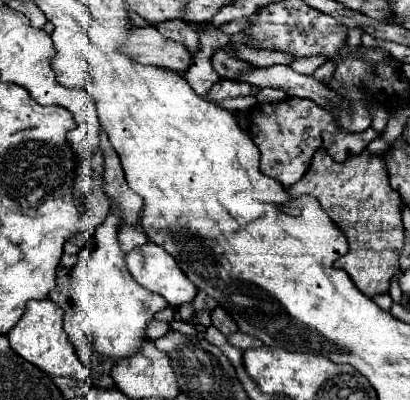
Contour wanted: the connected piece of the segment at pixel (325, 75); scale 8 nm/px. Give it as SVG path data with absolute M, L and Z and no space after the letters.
M328 60L324 66L320 66L320 68L314 72L314 78L316 78L316 80L322 80L322 82L328 82L328 80L334 76L334 70L336 70L334 64L336 64L334 60L332 60L332 62Z

